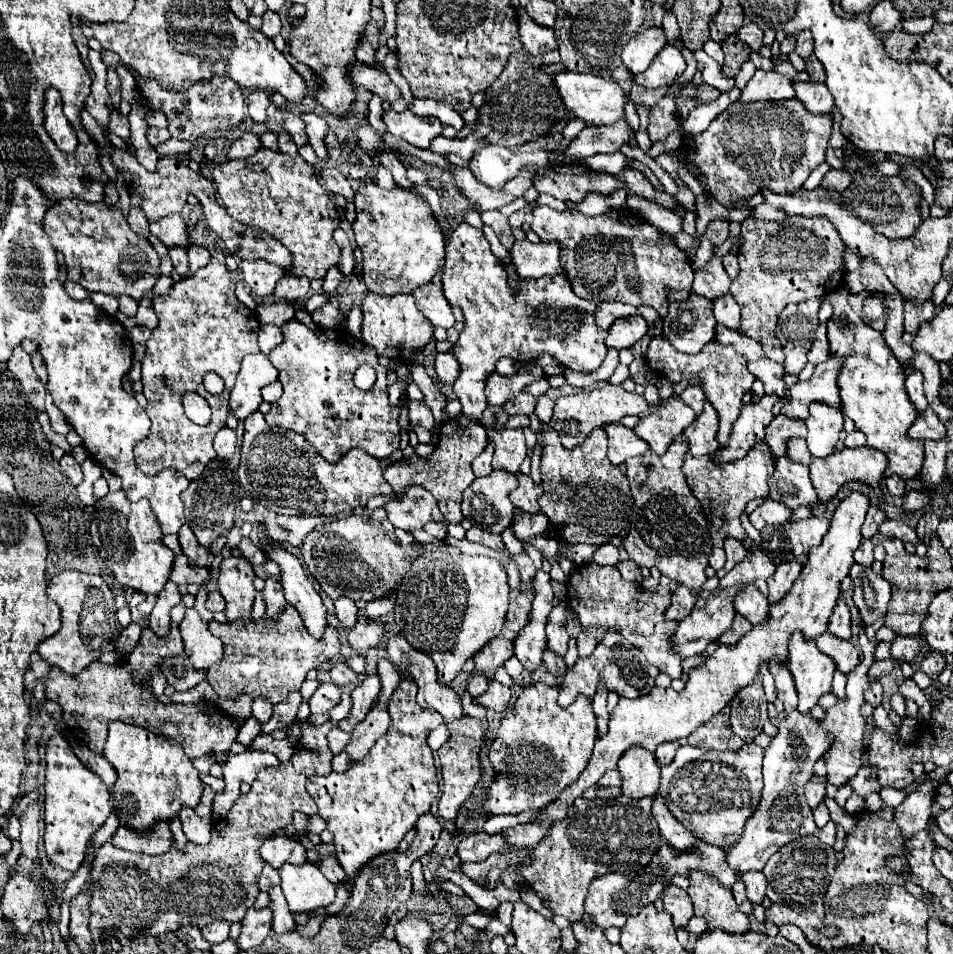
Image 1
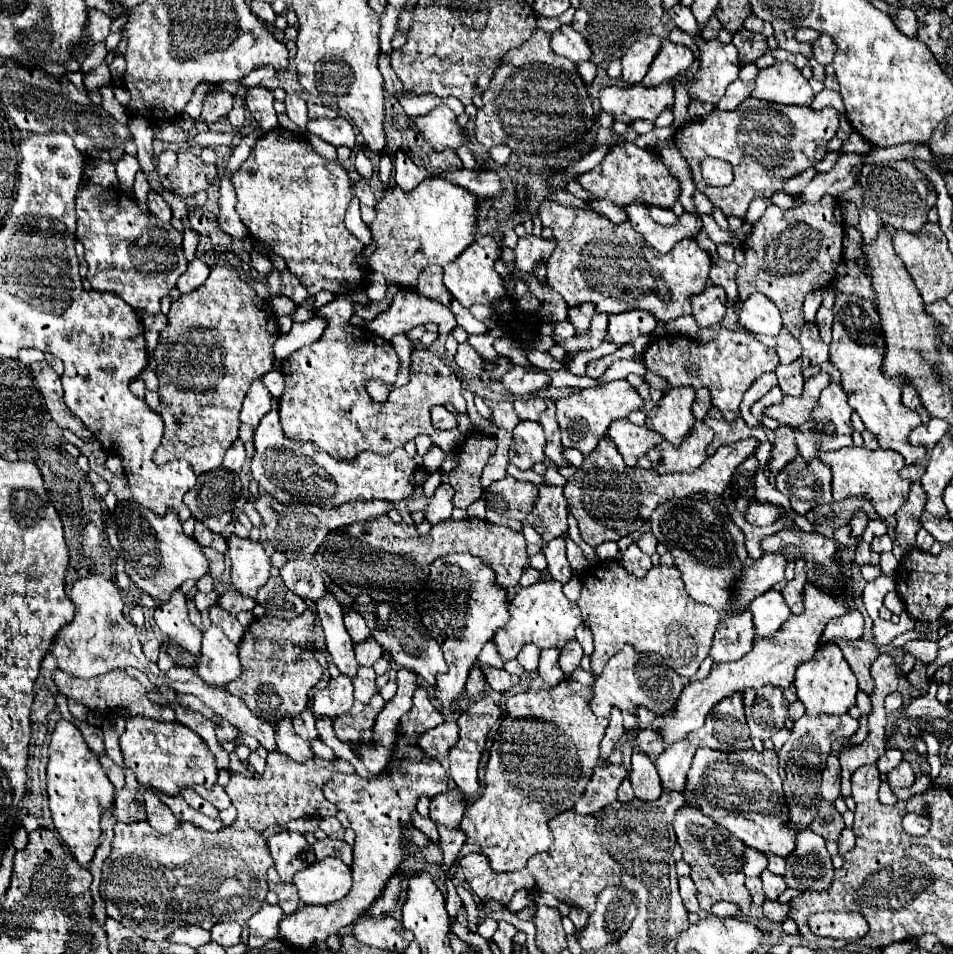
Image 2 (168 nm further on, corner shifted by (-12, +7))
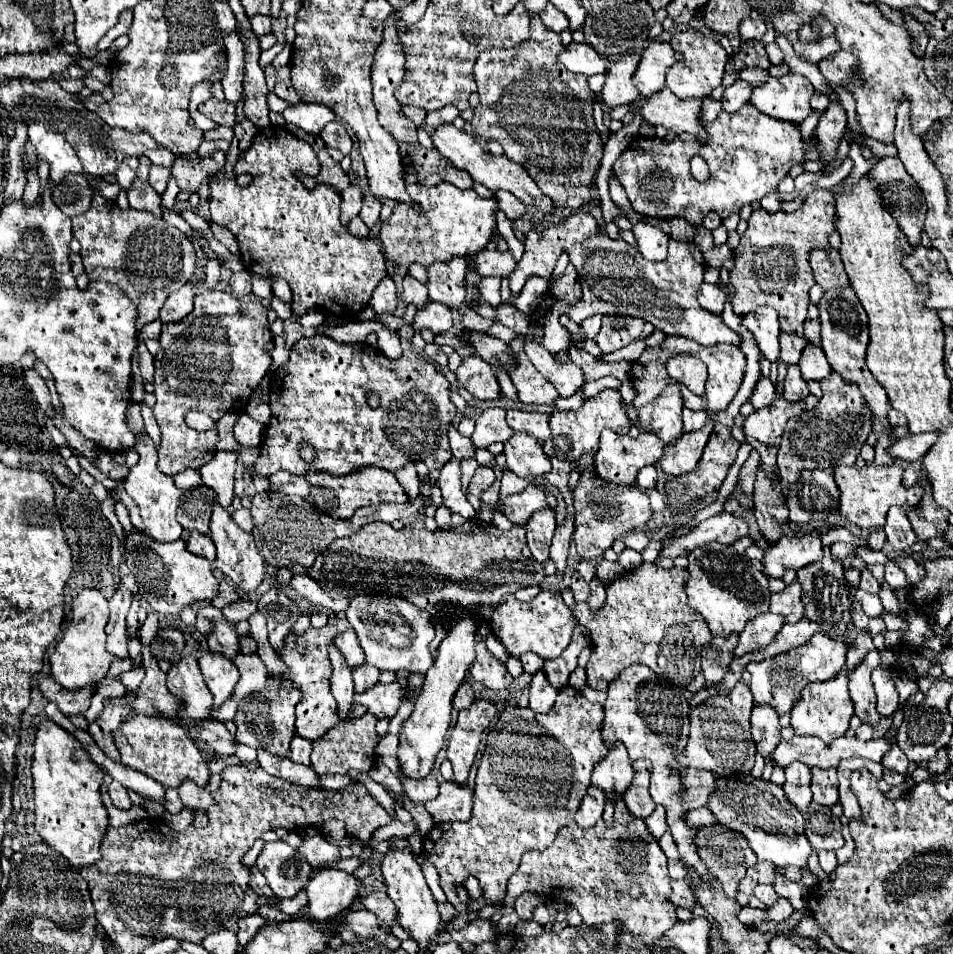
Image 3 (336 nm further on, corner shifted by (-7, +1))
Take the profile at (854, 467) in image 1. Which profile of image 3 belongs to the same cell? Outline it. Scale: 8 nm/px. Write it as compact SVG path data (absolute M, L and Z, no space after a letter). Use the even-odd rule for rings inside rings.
M891 463L885 467L867 465L861 471L857 467L837 467L835 469L835 483L841 491L841 507L839 507L841 515L857 527L879 529L879 527L883 527L887 511L893 505L903 507L905 511L917 507L923 497L923 487L913 485L911 489L905 489L901 485L901 475L903 475L903 469L899 467L899 463Z

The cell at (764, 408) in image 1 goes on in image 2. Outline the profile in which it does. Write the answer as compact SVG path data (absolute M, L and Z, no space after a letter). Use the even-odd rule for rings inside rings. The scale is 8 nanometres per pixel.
M606 435L596 449L592 449L590 455L584 457L582 465L576 469L574 477L568 479L564 485L564 497L568 501L568 511L574 515L578 521L578 529L582 539L596 547L604 541L618 541L624 535L634 535L644 529L644 525L650 519L650 513L654 507L662 501L674 499L674 497L684 497L684 495L696 495L704 493L708 497L720 497L730 485L734 469L750 455L756 453L760 441L756 437L742 439L738 443L722 445L714 455L710 455L700 469L694 473L668 473L660 475L648 469L640 467L628 467L620 453L618 447L612 445L614 441Z

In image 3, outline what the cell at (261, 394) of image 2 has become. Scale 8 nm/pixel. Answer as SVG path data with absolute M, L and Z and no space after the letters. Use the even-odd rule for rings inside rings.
M241 413L241 415L237 415L233 435L241 447L259 447L261 435L263 435L263 425L259 421L251 419L249 415Z

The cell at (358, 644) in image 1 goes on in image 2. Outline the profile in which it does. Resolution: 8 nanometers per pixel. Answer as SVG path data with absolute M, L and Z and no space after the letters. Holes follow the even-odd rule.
M368 637L360 643L356 643L356 659L360 665L374 665L376 659L382 657L382 645L374 639L374 637Z

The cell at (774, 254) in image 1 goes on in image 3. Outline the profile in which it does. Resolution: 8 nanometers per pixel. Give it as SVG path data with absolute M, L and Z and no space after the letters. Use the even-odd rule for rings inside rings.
M815 189L801 209L793 213L767 213L763 209L753 211L749 227L741 237L741 243L733 251L735 269L729 273L735 287L733 311L747 315L755 307L773 307L779 311L781 329L795 333L807 315L809 289L815 285L813 271L809 267L809 251L813 247L829 247L827 235L834 231L833 211L835 199L827 189Z

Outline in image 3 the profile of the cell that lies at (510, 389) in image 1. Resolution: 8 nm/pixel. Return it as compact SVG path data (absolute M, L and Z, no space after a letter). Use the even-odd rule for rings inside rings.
M519 335L509 345L517 355L519 367L513 371L511 381L517 387L519 401L527 405L547 405L553 403L559 393L557 389L531 365L524 352L525 336Z

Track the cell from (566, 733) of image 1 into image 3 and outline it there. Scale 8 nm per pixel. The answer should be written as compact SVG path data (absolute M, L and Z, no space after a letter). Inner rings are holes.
M563 687L559 691L553 711L549 711L547 715L535 715L529 709L519 709L509 705L503 709L497 723L487 733L485 751L475 779L475 801L473 801L475 805L471 819L467 823L437 823L423 841L423 847L429 853L429 861L439 871L441 887L447 895L447 901L453 903L461 913L479 911L495 901L501 903L507 893L507 879L517 871L521 855L531 849L543 851L545 847L549 847L549 843L553 843L561 827L573 823L573 815L577 813L577 807L581 805L581 799L585 797L585 791L591 785L591 773L595 765L609 753L601 737L603 715L605 715L603 705L587 701L573 687ZM521 721L531 725L531 731L525 735L519 733ZM469 875L473 875L479 881L483 897L481 899L469 897L469 901L463 903L457 897L455 885L463 885Z

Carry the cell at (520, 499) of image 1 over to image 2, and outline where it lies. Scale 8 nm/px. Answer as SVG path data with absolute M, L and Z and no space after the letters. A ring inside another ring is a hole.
M544 483L538 489L540 489L538 491L538 501L534 503L534 507L528 515L528 523L548 543L550 539L560 537L562 533L568 531L566 499L562 495L562 487L554 487L554 485Z

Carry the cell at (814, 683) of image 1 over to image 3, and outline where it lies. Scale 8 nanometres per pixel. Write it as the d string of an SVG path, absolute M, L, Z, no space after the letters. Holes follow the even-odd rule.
M839 673L829 683L809 683L809 687L805 687L805 691L801 693L801 703L793 707L791 715L791 727L795 735L815 735L825 743L831 743L833 739L845 735L845 731L849 729L849 719L853 717L853 701L849 699L847 681L847 675Z

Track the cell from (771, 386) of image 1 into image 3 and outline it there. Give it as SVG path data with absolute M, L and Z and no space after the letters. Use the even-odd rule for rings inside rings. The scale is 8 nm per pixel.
M789 365L787 369L787 377L783 383L783 397L787 401L801 401L809 395L809 387L807 381L801 377L801 371L797 365Z

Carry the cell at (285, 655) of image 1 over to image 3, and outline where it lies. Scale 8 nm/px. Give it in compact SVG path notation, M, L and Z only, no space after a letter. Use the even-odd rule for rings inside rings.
M269 677L265 691L241 699L237 715L233 719L233 723L237 725L237 741L253 749L265 749L275 757L287 757L291 739L295 735L295 705L299 703L299 699L301 691L297 691L293 683Z

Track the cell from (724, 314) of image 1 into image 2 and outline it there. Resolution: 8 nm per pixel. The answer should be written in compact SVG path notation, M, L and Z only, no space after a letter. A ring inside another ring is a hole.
M754 293L746 301L736 301L734 309L740 325L752 333L774 337L782 329L780 311L772 301L768 301L766 295Z

